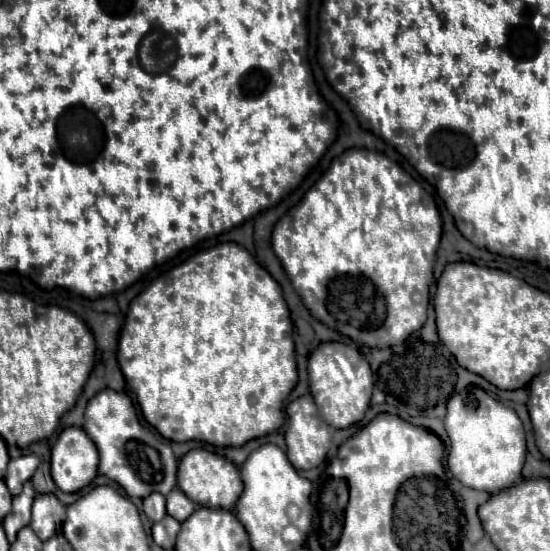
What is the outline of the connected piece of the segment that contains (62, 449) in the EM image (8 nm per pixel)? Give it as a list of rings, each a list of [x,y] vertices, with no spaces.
[[[65,427],[51,449],[51,475],[65,493],[75,493],[97,475],[97,449],[81,427]]]

